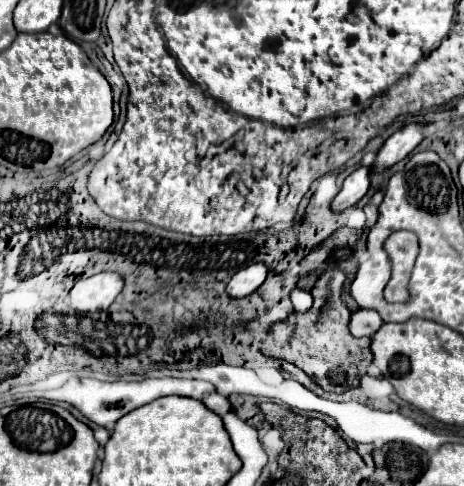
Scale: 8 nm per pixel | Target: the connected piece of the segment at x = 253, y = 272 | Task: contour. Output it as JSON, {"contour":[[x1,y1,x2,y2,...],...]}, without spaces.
{"contour":[[256,262,252,266,246,266,246,268,242,268,240,272,236,272,230,278,230,282,226,286,226,292,232,298,250,296,266,280,266,274,268,274,268,268,262,262]]}

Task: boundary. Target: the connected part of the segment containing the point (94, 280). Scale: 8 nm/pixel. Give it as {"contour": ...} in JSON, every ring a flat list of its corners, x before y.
{"contour":[[100,272,90,278,78,280,70,290,70,302,78,314,102,312,110,308,122,288,124,278,118,272]]}

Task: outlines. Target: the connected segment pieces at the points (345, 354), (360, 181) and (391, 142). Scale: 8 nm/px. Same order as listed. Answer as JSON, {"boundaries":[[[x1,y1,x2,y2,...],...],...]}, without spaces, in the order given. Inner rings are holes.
{"boundaries":[[[338,268,326,270,310,290,314,296,314,304,304,314,292,312,286,320,276,322,268,330,268,338,262,344,262,354,270,358,282,358,286,362,292,362,300,370,304,370,322,390,342,394,350,386,358,386,360,378,366,374,366,368,372,362,370,352,370,338,354,338,348,330,348,316,352,314,346,304,342,302,342,284,346,280,346,274],[326,290,330,292,332,306,324,308,326,302]],[[360,166,356,168,346,180,344,186,340,190,340,194,334,198,332,202,332,210,334,212,342,212,348,206,354,206,370,188,370,176,372,176,372,168,370,166]],[[410,122,406,126,402,126,396,134,392,134,382,150,376,154,374,162,372,162,372,168,390,168,394,166,396,162,404,160,406,156,410,156,414,152,414,148,424,140,424,124,416,124,416,122]]]}

